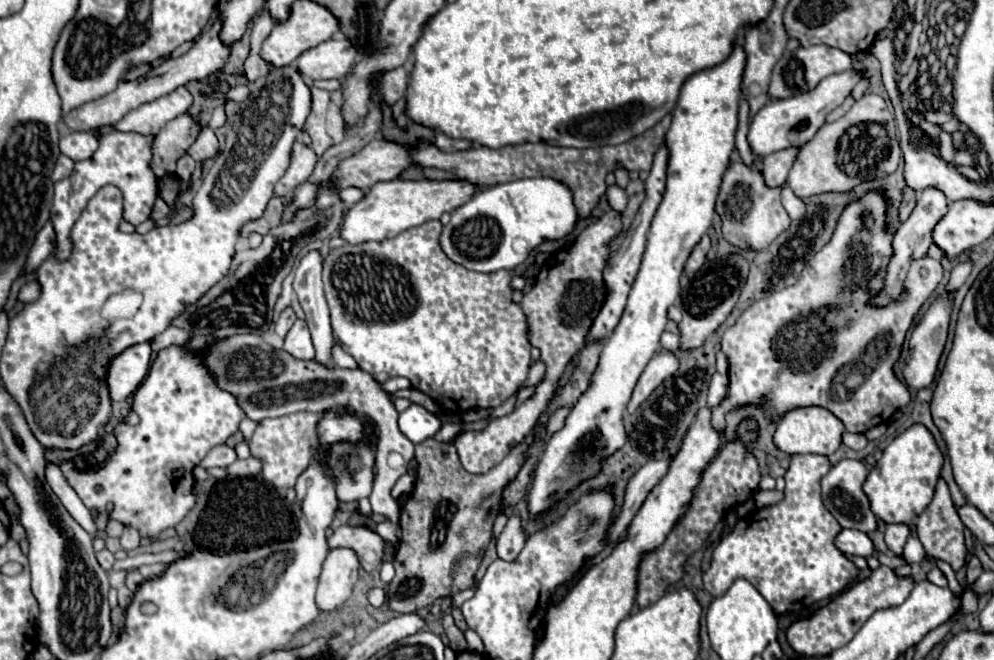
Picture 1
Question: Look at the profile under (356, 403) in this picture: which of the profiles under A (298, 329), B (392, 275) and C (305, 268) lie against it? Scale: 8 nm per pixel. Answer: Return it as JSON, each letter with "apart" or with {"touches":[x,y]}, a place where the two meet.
{"A":{"touches":[296,357]},"B":{"touches":[369,375]},"C":{"touches":[323,364]}}

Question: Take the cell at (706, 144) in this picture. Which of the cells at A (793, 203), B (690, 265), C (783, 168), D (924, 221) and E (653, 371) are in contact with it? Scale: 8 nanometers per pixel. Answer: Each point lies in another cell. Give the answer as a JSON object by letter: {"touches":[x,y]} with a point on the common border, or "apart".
{"A":"apart","B":{"touches":[690,251]},"C":"apart","D":"apart","E":{"touches":[639,378]}}

